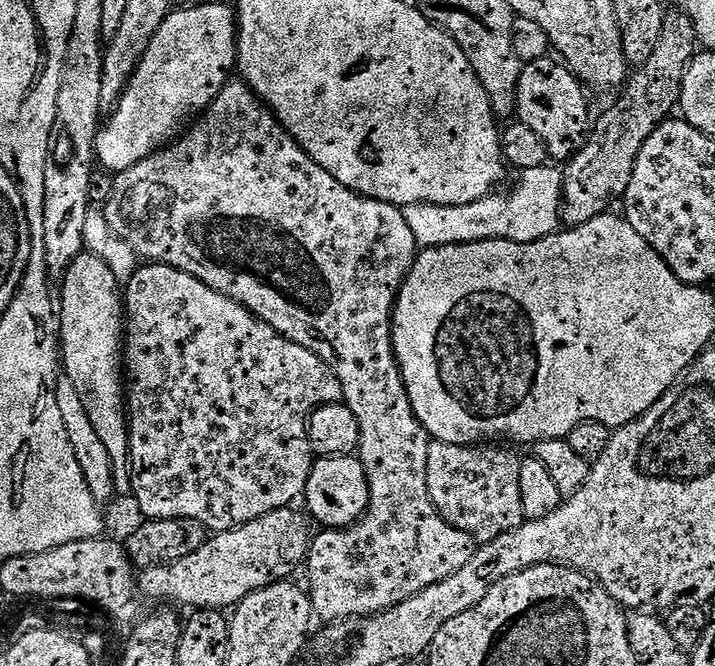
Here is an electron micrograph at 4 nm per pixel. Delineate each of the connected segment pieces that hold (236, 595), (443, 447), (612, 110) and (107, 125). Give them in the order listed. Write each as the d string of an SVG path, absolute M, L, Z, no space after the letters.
M292 506L279 508L262 518L254 518L254 522L246 522L240 528L209 535L208 541L194 550L194 554L186 554L186 558L178 558L178 562L143 569L138 576L139 595L149 596L152 600L177 600L188 610L232 610L250 594L287 581L291 577L288 575L299 564L301 567L305 563L310 547L309 521L303 515L300 517L296 510Z
M441 440L428 446L428 497L436 513L450 526L471 536L477 545L488 544L525 521L522 490L518 490L521 457L504 448L476 448L447 444Z
M675 10L669 11L664 17L662 38L658 38L650 58L629 75L616 104L610 105L597 120L595 117L594 131L567 161L568 169L563 169L562 220L565 225L585 224L605 215L611 209L608 207L612 199L615 196L617 199L624 188L630 186L630 174L634 174L634 162L638 162L646 138L677 111L686 70L697 52L694 24L690 18Z
M205 2L202 6L180 6L169 12L162 26L158 26L154 42L146 46L146 54L121 94L120 103L111 109L112 117L103 121L96 135L99 167L119 174L171 144L185 125L212 105L235 68L236 13L229 5L227 8L224 4Z

